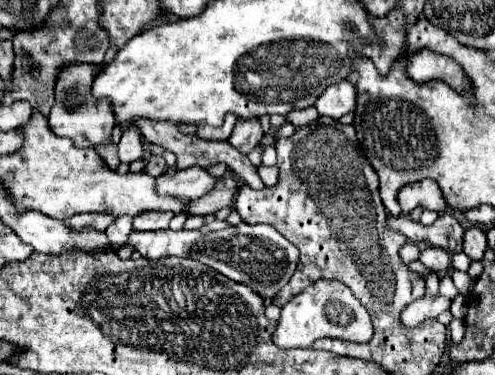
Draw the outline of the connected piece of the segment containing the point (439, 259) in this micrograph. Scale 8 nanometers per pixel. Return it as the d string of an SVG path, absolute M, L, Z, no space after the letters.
M426 247L418 261L422 265L426 265L428 269L450 269L450 253L446 253L444 249L438 247Z

